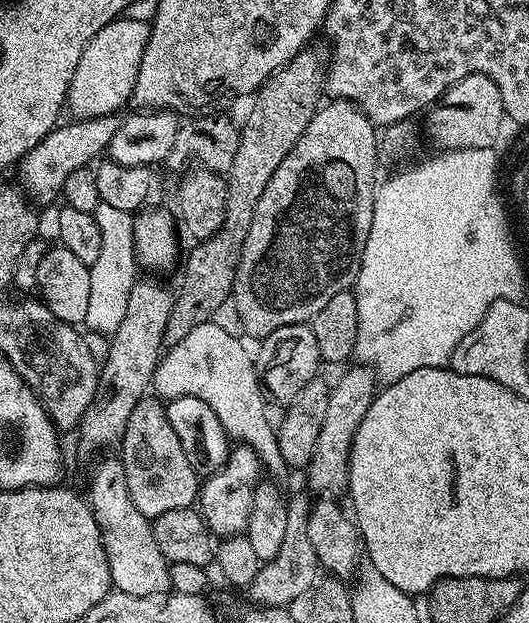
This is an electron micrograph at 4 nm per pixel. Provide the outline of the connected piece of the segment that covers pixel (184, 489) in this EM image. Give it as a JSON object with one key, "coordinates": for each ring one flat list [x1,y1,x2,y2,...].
{"coordinates":[[146,396,139,404,135,404,119,443,119,457,127,476,127,492,131,496,131,504,135,504,135,508,139,508,139,512,143,512,143,516,150,520,163,516,163,512,175,512,175,508,190,509,196,503,199,493,198,472,191,468,187,452,183,452,183,446,179,444,179,438,167,420,165,406,156,397,152,397]]}

